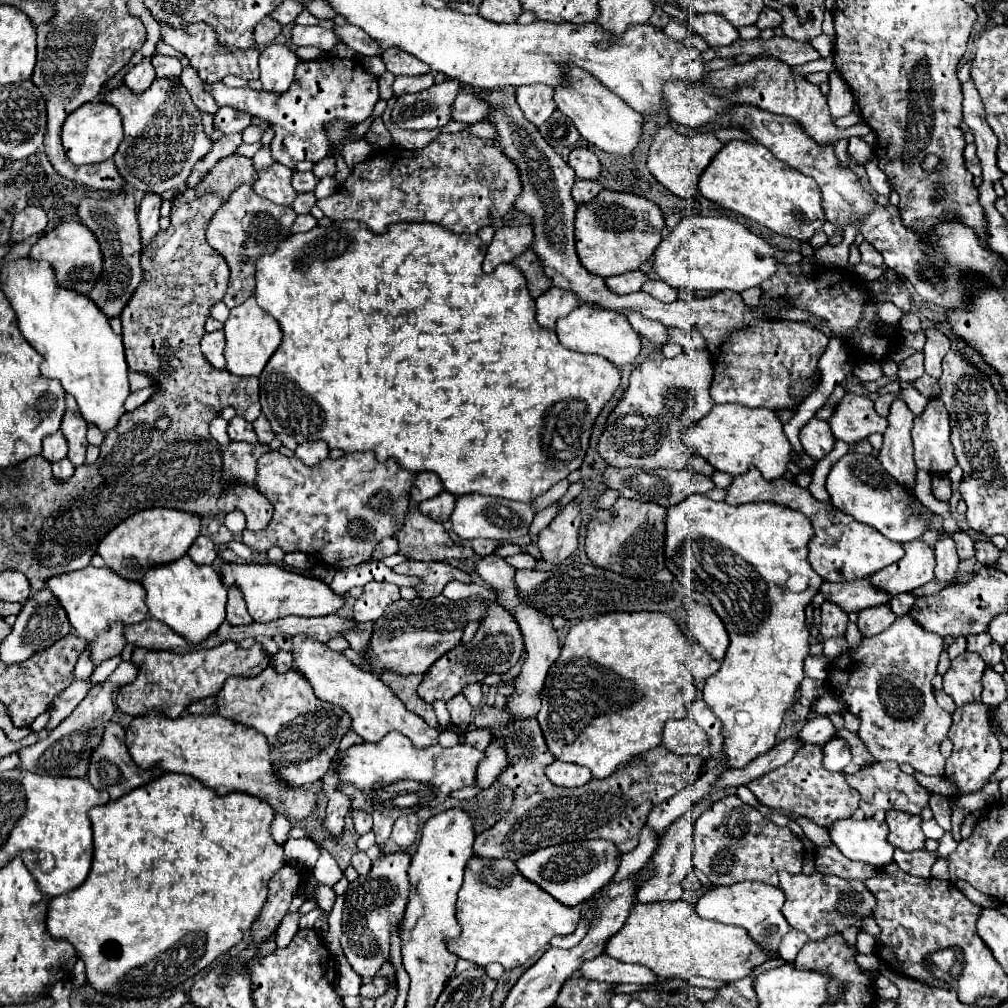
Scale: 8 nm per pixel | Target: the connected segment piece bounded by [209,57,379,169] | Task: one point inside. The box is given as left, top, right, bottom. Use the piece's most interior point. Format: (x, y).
(325, 89)

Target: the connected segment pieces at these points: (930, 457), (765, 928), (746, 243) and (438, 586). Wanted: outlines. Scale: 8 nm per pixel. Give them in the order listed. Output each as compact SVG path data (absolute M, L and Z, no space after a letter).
M939 397L929 399L921 415L915 417L913 445L917 469L929 473L949 473L957 461L953 457L953 445L949 441L949 413Z
M741 881L741 883L729 885L729 887L709 889L699 899L695 909L703 919L711 919L711 921L719 921L719 923L731 923L731 925L739 925L739 927L747 929L749 937L755 939L761 949L775 955L779 951L781 939L791 931L787 919L781 913L783 903L785 903L785 895L779 887L771 887L771 885L761 883L761 881Z
M685 217L673 233L669 233L653 255L659 277L675 289L707 291L745 291L771 279L777 265L791 265L803 260L800 252L779 251L765 239L751 233L741 223L727 217Z
M403 561L399 565L393 567L395 573L401 573L401 575L415 575L415 577L421 577L423 583L417 587L419 591L419 597L435 597L441 593L441 589L457 579L457 581L465 581L469 583L469 573L453 567L451 563L445 563L445 561Z

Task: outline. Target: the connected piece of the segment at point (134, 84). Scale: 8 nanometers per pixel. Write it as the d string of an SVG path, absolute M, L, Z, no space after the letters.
M145 57L141 63L137 63L135 67L131 67L127 73L125 73L125 83L127 87L131 87L135 93L141 93L145 91L151 81L155 79L155 69L151 65L151 57Z

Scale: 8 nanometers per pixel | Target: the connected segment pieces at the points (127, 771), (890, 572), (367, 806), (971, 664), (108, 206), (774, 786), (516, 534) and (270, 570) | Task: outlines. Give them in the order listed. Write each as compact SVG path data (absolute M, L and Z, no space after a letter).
M113 721L105 729L105 739L101 739L101 747L97 747L97 751L93 751L87 779L95 789L105 789L105 791L109 791L111 799L119 799L121 795L129 793L131 789L153 781L155 773L153 773L153 769L145 771L133 763L127 747L125 747L125 729L117 721Z
M911 541L903 545L905 557L875 575L869 577L873 587L885 591L891 597L909 593L935 577L935 553L923 541Z
M389 733L377 743L349 747L341 757L343 767L339 769L339 789L349 797L353 793L353 809L371 811L377 847L383 857L387 855L385 841L389 839L397 817L417 813L425 807L439 807L449 799L451 791L475 785L477 765L485 759L485 751L479 751L467 743L459 743L451 749L441 745L419 749L403 733Z
M965 651L951 661L951 667L943 675L943 691L953 697L957 707L981 701L981 677L985 663L977 653Z
M123 191L107 197L83 197L77 205L77 217L83 225L87 225L101 243L101 251L105 255L105 269L99 277L99 283L91 291L91 299L97 303L105 315L115 317L121 313L129 297L135 293L141 283L141 241L139 241L139 225L137 225L137 205L131 193Z
M803 745L795 757L779 769L765 773L761 779L755 779L747 785L761 805L771 809L785 809L787 813L797 813L813 819L821 827L829 827L837 819L851 817L859 805L859 795L853 787L847 785L841 773L825 771L823 767L823 747L821 745Z
M469 493L457 497L455 511L451 515L451 529L461 539L475 539L475 537L487 537L487 539L501 539L501 541L513 541L523 535L529 535L529 527L535 517L533 503L517 503L511 499L501 497L487 497L479 493Z
M225 563L223 565L223 581L227 585L239 585L247 603L249 615L261 623L261 621L273 621L287 615L299 615L299 617L319 617L319 615L333 615L343 605L345 599L337 595L327 583L305 577L293 571L287 571L279 565L255 565L255 563Z

